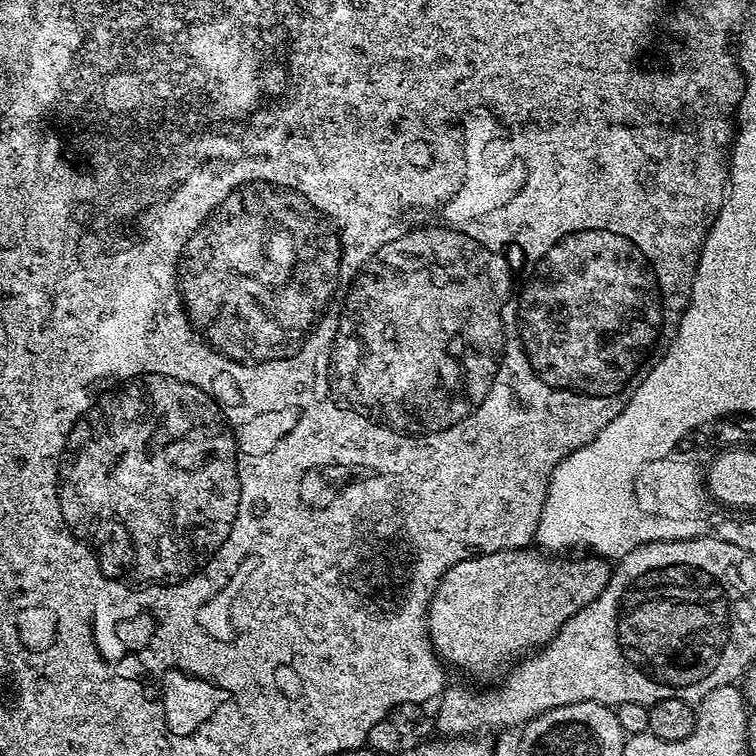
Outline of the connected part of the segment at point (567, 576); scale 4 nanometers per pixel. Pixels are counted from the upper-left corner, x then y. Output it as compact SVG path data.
M529 546L527 548L508 548L505 552L491 552L485 556L471 556L468 560L450 566L450 570L446 570L446 574L440 579L440 585L436 587L436 592L432 595L432 601L428 607L428 637L432 639L432 647L436 649L436 655L445 665L453 664L454 667L461 668L464 672L488 672L491 668L506 663L507 660L515 661L533 650L543 648L545 644L553 640L558 634L558 630L562 630L562 626L567 620L574 618L574 614L578 614L578 610L590 606L590 602L594 602L594 598L598 598L598 594L602 594L602 590L606 590L608 580L612 576L613 565L607 559L595 554L581 556L584 556L581 560L560 560L564 558L545 554L543 551Z

